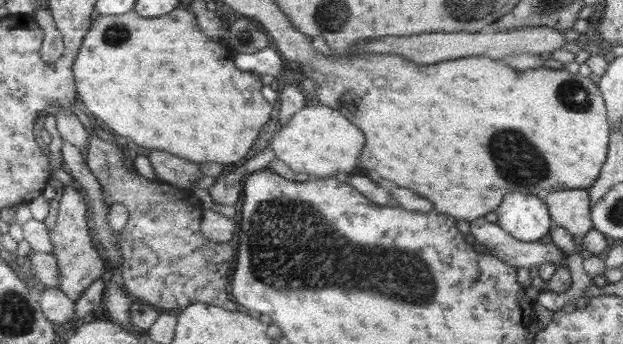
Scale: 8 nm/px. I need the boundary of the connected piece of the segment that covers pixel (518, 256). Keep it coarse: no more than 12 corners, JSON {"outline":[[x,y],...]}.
{"outline":[[484,217],[469,222],[475,243],[518,267],[562,264],[562,250],[514,239]]}

